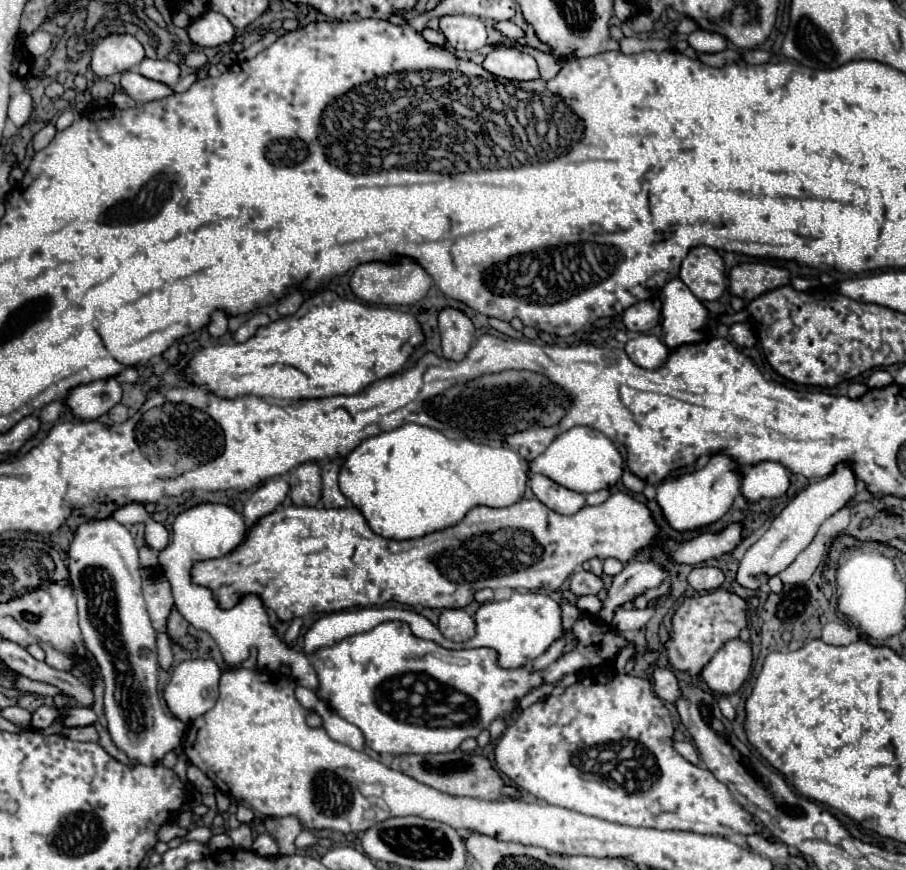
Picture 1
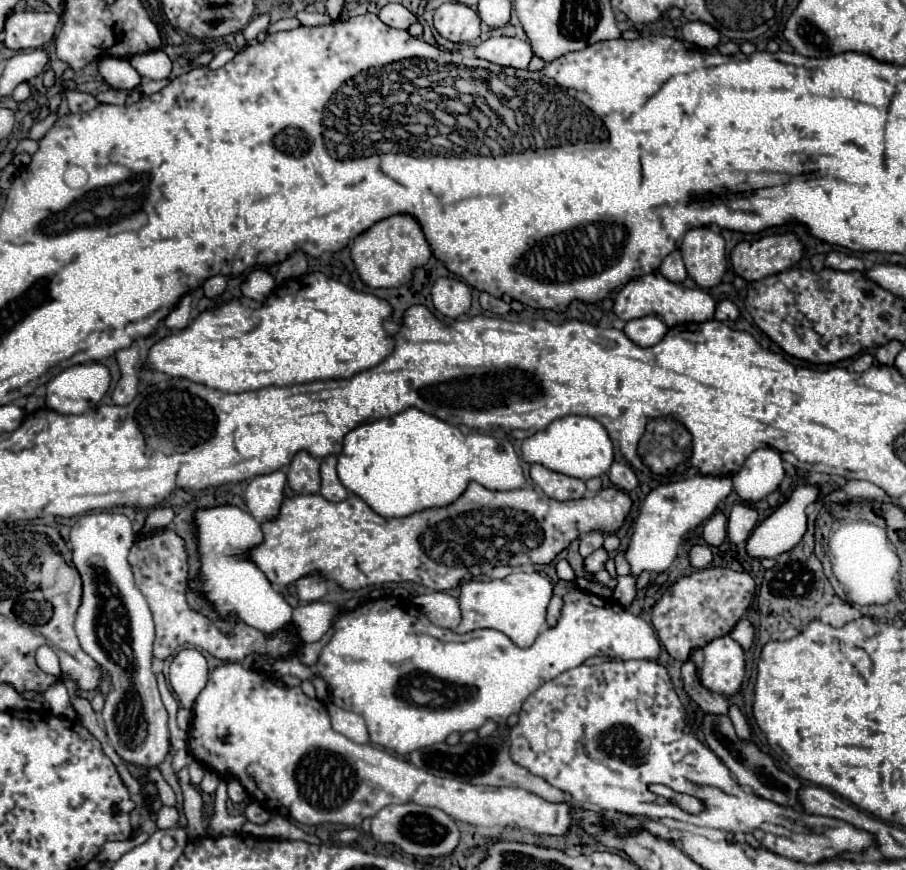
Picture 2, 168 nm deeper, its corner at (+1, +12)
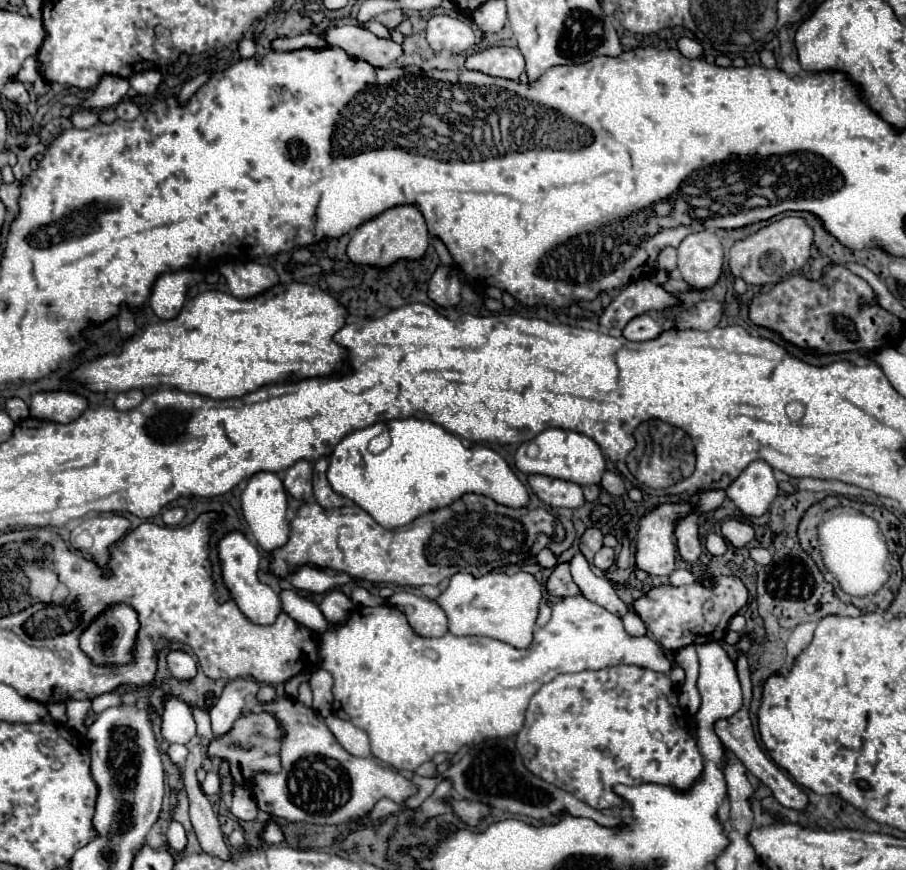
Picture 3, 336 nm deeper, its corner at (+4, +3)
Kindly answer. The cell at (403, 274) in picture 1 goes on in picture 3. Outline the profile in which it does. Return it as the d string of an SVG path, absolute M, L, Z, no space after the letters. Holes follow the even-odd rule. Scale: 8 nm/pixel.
M411 203L411 205L391 207L383 213L379 213L377 217L361 223L353 231L351 243L347 247L347 255L353 263L387 267L387 265L393 265L399 259L421 259L427 245L429 245L427 223L425 223L419 207L415 203Z

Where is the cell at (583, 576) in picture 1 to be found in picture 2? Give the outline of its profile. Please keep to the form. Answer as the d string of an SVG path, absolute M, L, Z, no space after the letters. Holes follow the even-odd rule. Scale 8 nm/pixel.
M600 548L600 550L596 550L592 556L584 558L584 570L586 570L588 574L596 574L596 572L604 570L606 560L608 560L608 554L606 554L606 550Z

